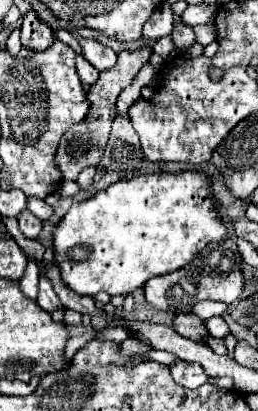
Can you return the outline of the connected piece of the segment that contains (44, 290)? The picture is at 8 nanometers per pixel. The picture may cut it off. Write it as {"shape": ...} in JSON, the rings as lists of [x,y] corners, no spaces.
{"shape":[[[39,277],[39,295],[37,295],[37,305],[43,307],[45,311],[55,311],[61,307],[59,303],[59,297],[55,295],[53,287],[51,287],[51,281],[47,281],[45,277]]]}

